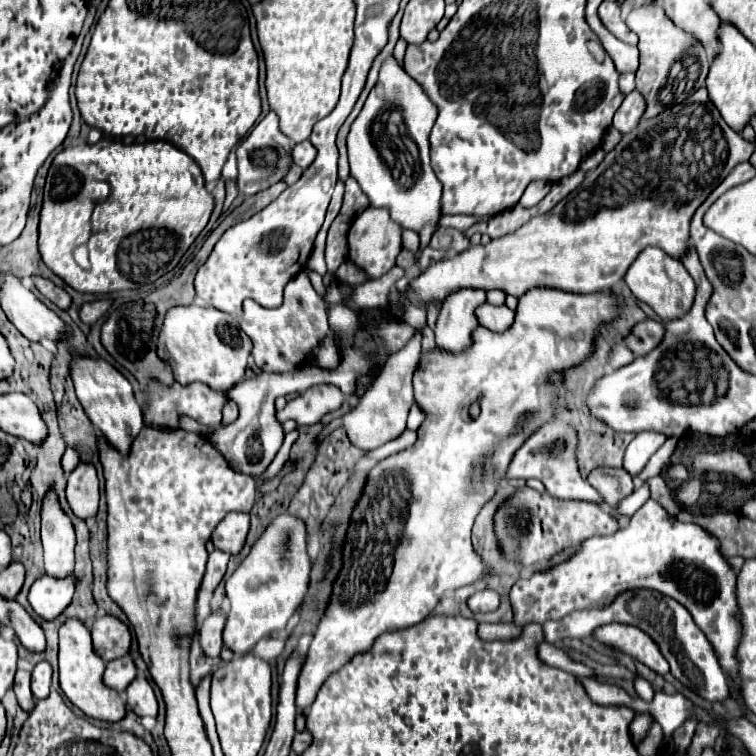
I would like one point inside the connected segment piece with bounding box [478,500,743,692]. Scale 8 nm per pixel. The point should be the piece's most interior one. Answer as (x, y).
(655, 551)

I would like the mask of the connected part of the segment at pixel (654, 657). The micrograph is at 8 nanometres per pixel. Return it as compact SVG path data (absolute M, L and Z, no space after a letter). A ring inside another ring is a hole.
M607 624L601 626L595 632L595 638L599 638L601 642L633 656L635 660L647 664L649 668L653 668L659 674L667 674L669 672L669 664L665 660L665 656L661 654L659 646L653 642L653 638L649 634L645 634L641 628L629 626L629 624Z

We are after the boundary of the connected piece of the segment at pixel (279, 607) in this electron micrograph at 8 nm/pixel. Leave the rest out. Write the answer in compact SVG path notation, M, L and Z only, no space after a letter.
M285 512L263 532L263 538L255 542L251 554L225 584L231 610L223 632L223 644L235 654L245 654L265 634L283 630L307 594L309 572L311 564L305 542L305 526Z

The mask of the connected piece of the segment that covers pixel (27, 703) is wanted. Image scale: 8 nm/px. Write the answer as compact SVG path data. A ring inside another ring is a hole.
M17 670L15 684L13 684L17 700L19 700L21 708L27 710L27 712L33 708L33 694L31 694L31 688L29 688L29 680L31 680L31 672L29 670Z

